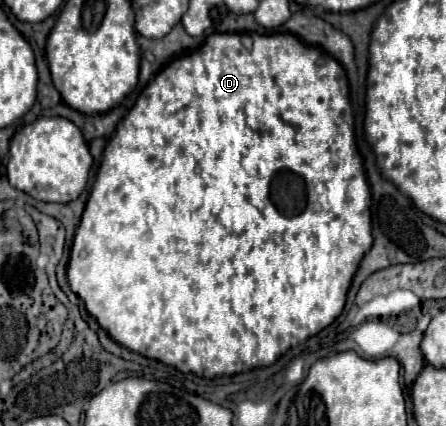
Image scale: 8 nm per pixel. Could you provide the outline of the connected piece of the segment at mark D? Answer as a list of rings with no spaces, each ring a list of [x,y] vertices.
[[[213,34],[201,50],[171,60],[151,80],[141,92],[137,106],[119,122],[113,138],[107,142],[81,224],[75,232],[67,262],[67,280],[71,290],[83,300],[87,312],[117,344],[185,374],[201,378],[233,376],[271,366],[291,346],[305,342],[337,320],[345,306],[351,278],[373,244],[369,206],[371,192],[353,138],[353,110],[343,66],[319,46],[301,44],[293,34]]]

